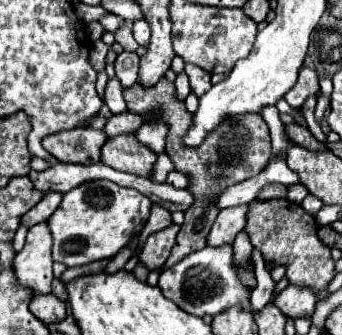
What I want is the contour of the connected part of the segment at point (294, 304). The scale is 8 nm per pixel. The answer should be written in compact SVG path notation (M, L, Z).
M287 286L277 298L275 306L291 318L311 318L315 310L315 294L309 288L299 288L299 286Z

